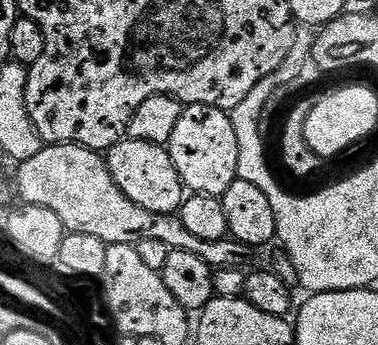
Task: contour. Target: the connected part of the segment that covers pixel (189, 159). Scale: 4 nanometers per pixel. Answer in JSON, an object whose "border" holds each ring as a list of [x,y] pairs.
{"border":[[[198,103],[186,106],[167,146],[171,161],[175,161],[175,169],[179,169],[179,177],[190,192],[220,197],[238,178],[239,141],[235,138],[235,129],[227,111]]]}

